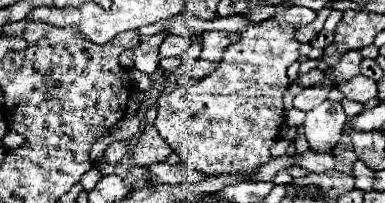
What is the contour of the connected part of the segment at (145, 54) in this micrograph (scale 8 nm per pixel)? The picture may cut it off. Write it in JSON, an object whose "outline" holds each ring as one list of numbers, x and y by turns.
{"outline":[[161,31,161,33,155,33,151,37,143,37,141,43,133,49,135,53,135,67,147,75,155,73,157,67,159,67,159,45,163,43,167,35]]}

